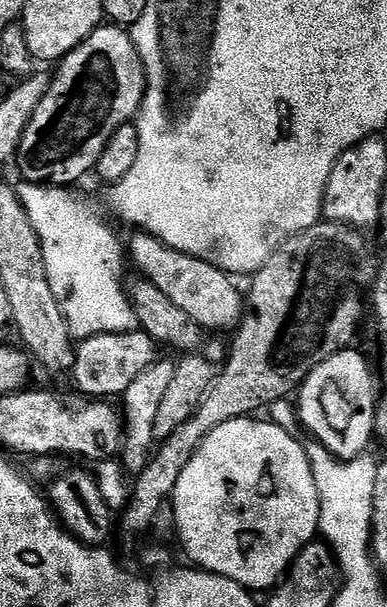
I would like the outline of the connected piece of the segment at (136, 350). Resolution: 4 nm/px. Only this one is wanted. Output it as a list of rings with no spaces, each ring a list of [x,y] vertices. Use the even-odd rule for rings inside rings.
[[[132,330],[97,334],[78,341],[73,377],[75,376],[75,384],[83,391],[80,393],[84,397],[119,398],[125,390],[129,390],[129,382],[133,382],[141,370],[153,366],[153,362],[160,359],[160,356],[160,349],[148,332]]]

